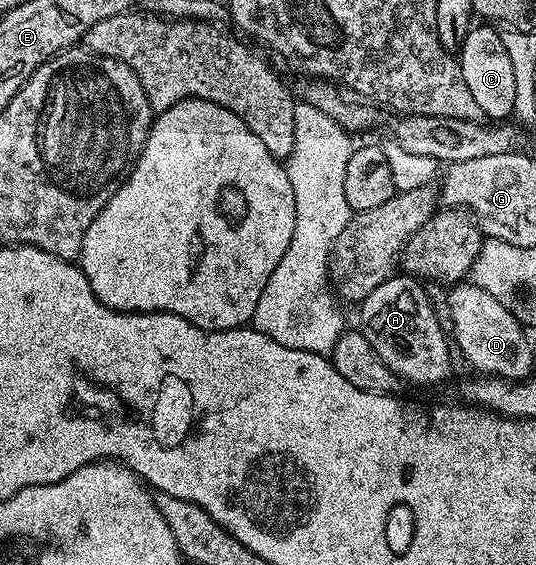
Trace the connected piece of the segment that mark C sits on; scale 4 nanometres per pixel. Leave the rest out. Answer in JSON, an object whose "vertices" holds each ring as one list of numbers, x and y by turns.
{"vertices":[[480,24,471,27,469,33,458,49,458,61,462,68,463,80,477,101,483,117,491,121,505,121,513,113,515,99,514,68,511,67,510,56,507,55,503,35,490,24]]}

